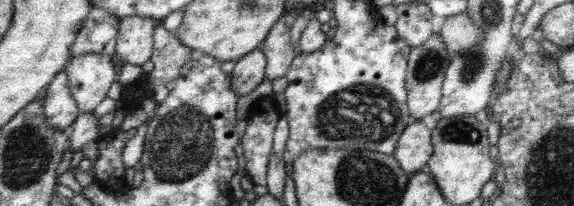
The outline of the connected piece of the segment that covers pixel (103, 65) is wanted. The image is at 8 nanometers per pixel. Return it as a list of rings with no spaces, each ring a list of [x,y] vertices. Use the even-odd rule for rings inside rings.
[[[84,54],[67,65],[71,88],[81,112],[92,114],[109,97],[118,78],[118,63],[106,54]]]

